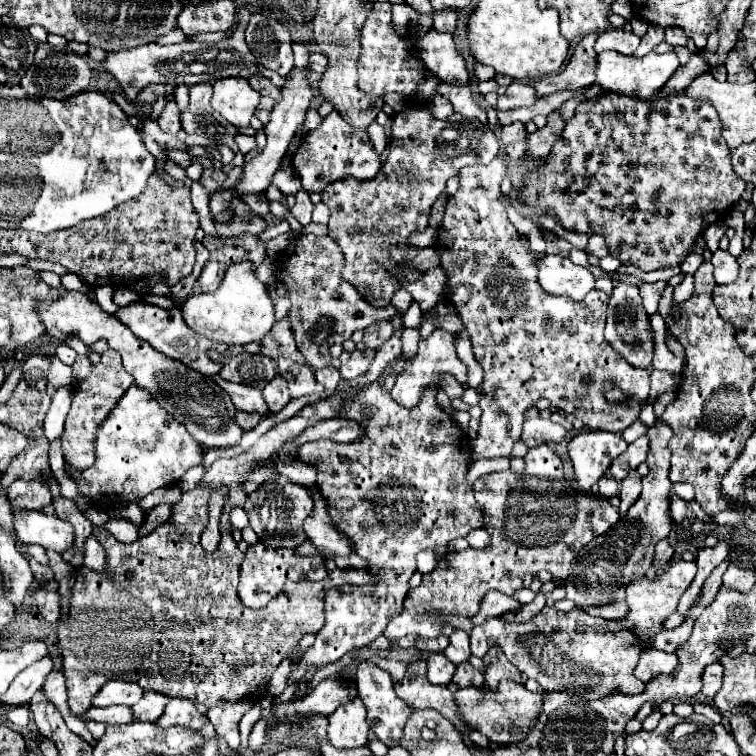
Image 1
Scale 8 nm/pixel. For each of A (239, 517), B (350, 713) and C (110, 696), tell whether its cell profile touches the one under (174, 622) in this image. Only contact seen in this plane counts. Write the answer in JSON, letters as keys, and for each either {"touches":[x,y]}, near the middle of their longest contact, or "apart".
{"A":{"touches":[230,512]},"B":"apart","C":{"touches":[117,678]}}

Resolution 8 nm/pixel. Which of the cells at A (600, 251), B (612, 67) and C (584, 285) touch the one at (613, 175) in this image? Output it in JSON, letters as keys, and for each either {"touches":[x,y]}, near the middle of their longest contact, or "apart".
{"A":{"touches":[604,242]},"B":{"touches":[628,96]},"C":"apart"}

